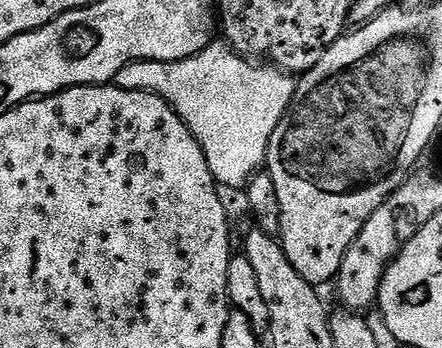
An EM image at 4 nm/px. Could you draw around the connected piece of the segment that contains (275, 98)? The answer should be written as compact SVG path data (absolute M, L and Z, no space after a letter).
M214 42L207 45L199 54L189 56L186 60L175 62L140 60L123 66L123 70L119 70L115 84L123 90L150 92L166 100L199 142L203 150L203 158L207 158L207 166L218 185L222 189L241 190L249 183L252 176L262 171L265 155L269 152L271 134L275 134L275 126L279 126L283 114L293 101L295 80L290 73L283 72L276 66L270 66L265 62L254 62L252 59L240 56L229 47L228 43Z

